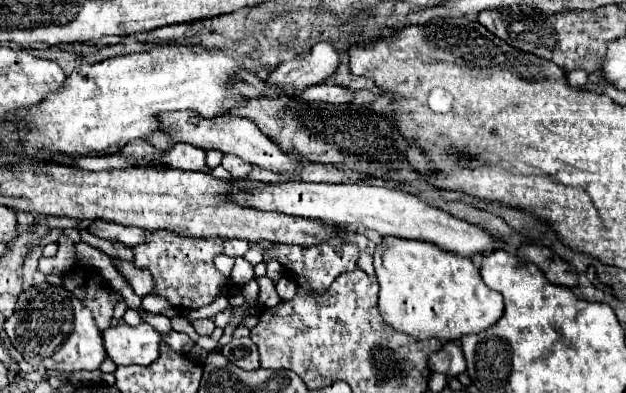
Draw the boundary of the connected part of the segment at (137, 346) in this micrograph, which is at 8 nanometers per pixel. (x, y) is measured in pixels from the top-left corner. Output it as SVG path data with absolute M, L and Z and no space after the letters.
M119 323L103 331L103 343L107 355L115 365L151 365L159 359L159 347L163 337L147 323L137 327Z

